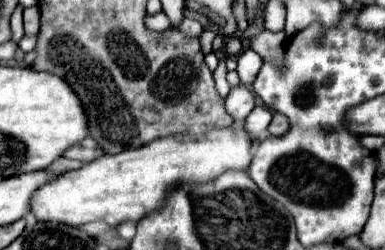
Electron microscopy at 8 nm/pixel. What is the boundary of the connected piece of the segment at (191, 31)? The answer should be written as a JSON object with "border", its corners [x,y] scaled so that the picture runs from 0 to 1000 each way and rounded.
{"border":[[[483,64],[483,72],[473,80],[473,96],[462,104],[462,120],[468,120],[468,128],[478,128],[483,144],[519,144],[530,112],[525,112],[525,96],[519,96],[509,72]]]}

